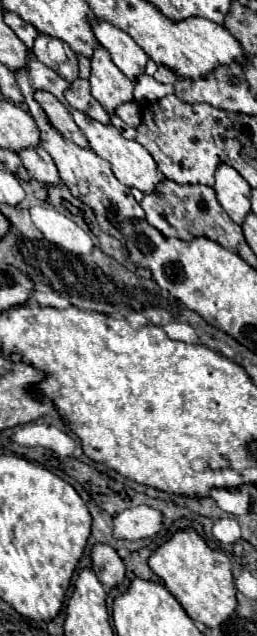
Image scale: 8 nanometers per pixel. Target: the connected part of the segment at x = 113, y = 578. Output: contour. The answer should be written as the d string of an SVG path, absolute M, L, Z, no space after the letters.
M95 544L95 548L91 550L91 560L93 560L93 572L101 584L105 584L107 588L115 588L123 582L125 564L111 546Z

